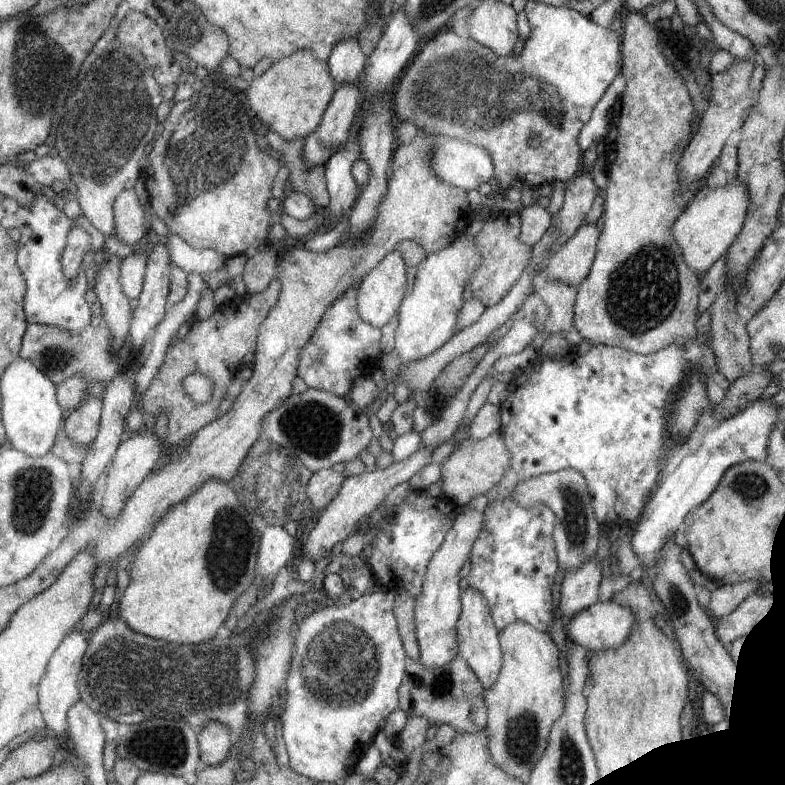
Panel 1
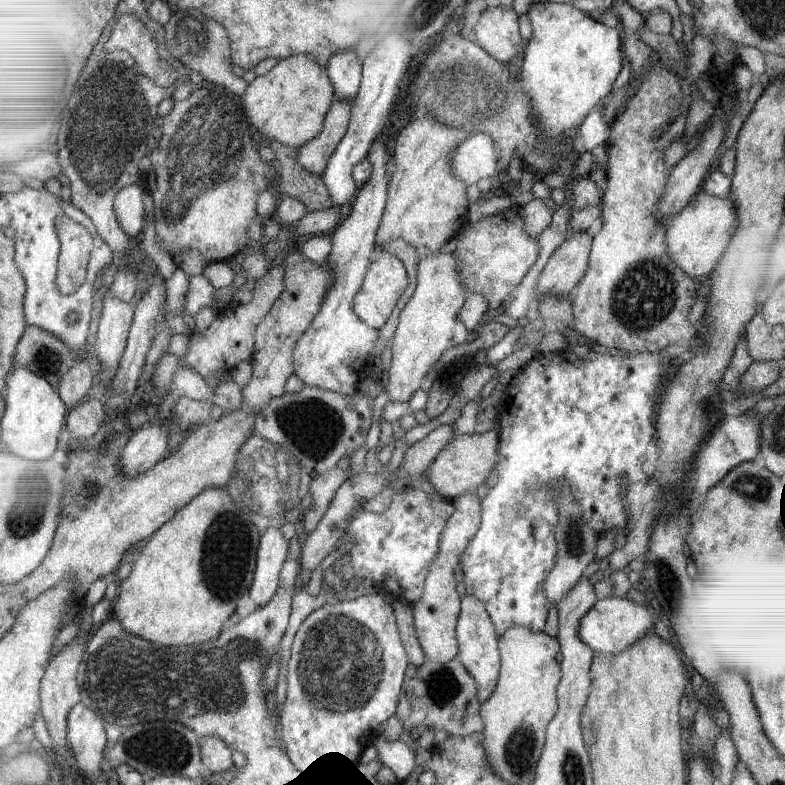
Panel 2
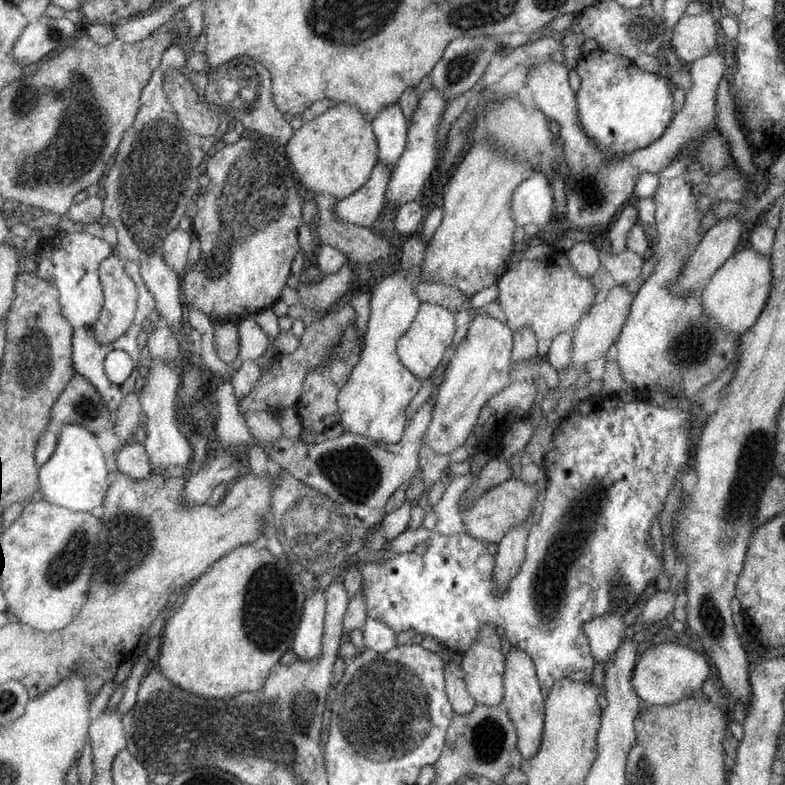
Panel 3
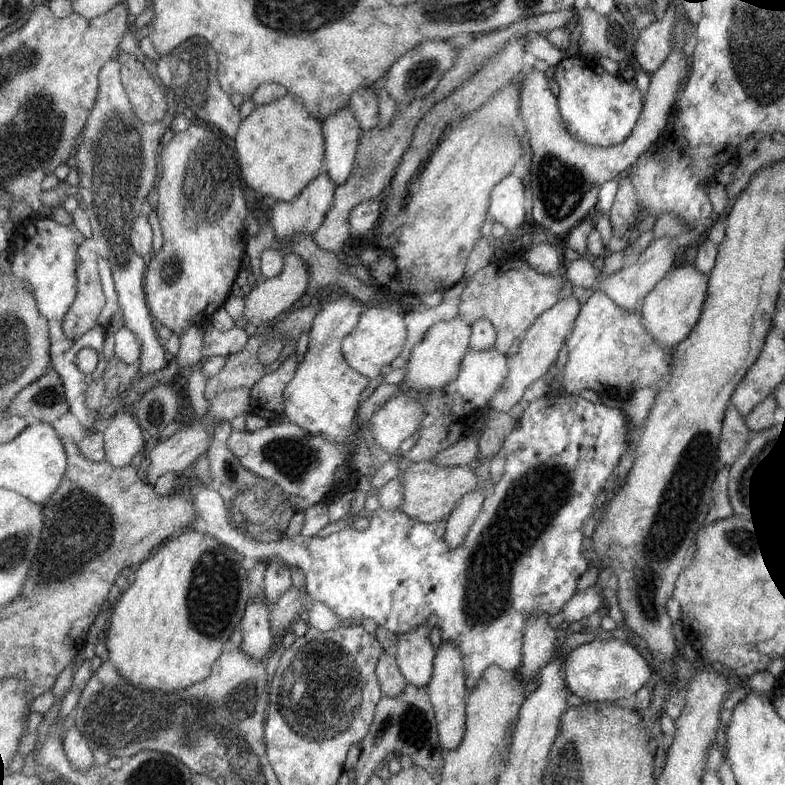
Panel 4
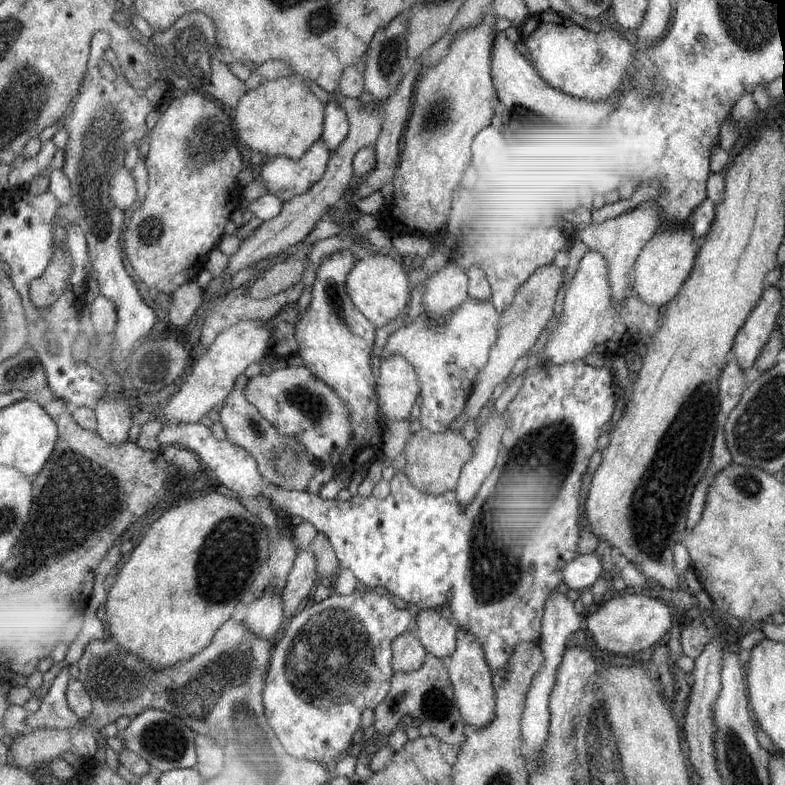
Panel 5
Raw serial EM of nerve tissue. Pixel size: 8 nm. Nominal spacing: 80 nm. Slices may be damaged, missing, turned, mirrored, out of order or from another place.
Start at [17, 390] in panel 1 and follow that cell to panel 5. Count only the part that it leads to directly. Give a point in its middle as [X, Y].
[22, 436]

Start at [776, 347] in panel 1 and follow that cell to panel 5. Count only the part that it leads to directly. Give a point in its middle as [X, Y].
[763, 319]

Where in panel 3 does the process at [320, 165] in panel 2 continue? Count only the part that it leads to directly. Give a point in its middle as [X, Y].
[363, 208]

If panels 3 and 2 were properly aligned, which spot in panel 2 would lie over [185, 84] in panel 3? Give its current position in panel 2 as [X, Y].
[139, 37]

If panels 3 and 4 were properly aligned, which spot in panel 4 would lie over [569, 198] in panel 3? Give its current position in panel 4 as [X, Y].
[536, 201]

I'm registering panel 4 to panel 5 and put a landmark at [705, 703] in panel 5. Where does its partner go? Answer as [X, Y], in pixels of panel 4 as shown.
[681, 762]

